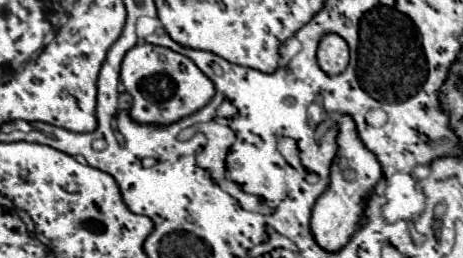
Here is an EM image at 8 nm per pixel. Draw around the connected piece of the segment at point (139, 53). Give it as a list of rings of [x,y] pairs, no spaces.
[[[137,43],[127,51],[125,61],[121,63],[121,81],[125,91],[133,97],[129,113],[137,123],[167,125],[179,121],[207,105],[215,95],[215,85],[191,59],[167,47],[155,47],[149,43]]]

